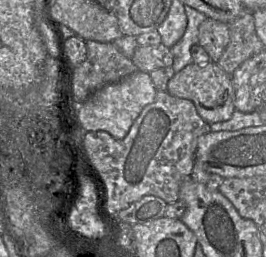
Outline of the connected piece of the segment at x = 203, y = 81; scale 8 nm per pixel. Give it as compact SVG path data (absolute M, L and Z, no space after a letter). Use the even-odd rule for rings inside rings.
M211 61L204 65L191 63L175 73L168 82L167 92L172 96L192 101L200 117L209 125L229 120L236 109L232 75Z

